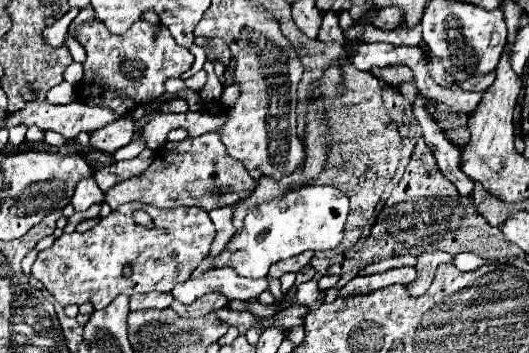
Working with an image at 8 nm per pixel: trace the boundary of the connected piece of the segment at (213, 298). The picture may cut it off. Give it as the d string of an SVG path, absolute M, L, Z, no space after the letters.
M209 293L209 295L203 295L201 299L197 299L195 303L191 305L183 305L179 301L173 301L171 303L171 309L179 315L179 317L201 317L209 311L215 311L215 309L221 309L223 305L227 303L227 297L221 295L221 293Z

